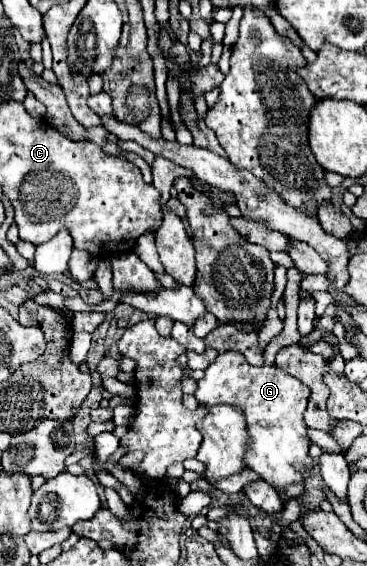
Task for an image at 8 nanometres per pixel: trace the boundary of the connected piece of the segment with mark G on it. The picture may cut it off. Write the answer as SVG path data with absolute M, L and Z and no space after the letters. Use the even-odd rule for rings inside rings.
M229 350L219 354L215 362L205 370L205 376L197 380L195 398L205 406L229 404L245 414L251 446L245 454L247 466L263 480L273 484L281 494L281 500L287 502L289 498L285 494L285 488L291 484L307 482L313 468L313 458L309 456L309 428L303 422L309 392L309 386L289 376L287 372L275 366L251 366L241 352ZM297 462L303 464L303 470L295 468Z

